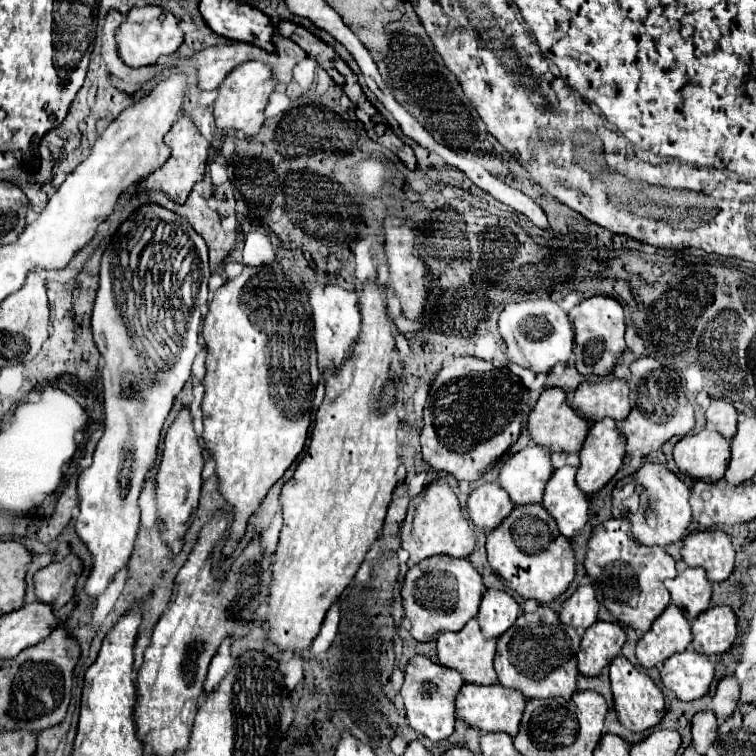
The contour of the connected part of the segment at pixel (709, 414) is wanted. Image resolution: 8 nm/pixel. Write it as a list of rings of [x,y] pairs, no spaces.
[[[714,400],[706,410],[706,426],[724,434],[724,438],[732,438],[736,434],[736,410],[732,404],[724,400]]]

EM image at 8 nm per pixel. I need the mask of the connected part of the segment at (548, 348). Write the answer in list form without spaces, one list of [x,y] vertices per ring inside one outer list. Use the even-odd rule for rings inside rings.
[[[536,298],[518,304],[508,304],[498,318],[498,330],[506,344],[506,356],[512,364],[518,364],[536,374],[548,374],[558,362],[568,362],[572,356],[574,332],[568,314],[552,300]]]

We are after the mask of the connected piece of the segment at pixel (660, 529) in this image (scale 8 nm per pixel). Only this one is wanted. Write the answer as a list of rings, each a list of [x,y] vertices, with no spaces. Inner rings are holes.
[[[646,462],[638,472],[616,482],[612,492],[612,516],[628,518],[632,536],[644,546],[668,546],[684,538],[686,528],[692,520],[690,510],[690,488],[678,480],[666,466]]]

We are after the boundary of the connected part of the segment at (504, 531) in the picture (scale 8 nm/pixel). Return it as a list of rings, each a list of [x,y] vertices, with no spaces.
[[[542,504],[514,508],[512,514],[488,534],[486,556],[490,568],[506,582],[510,590],[518,592],[522,598],[532,598],[538,604],[552,602],[564,594],[574,580],[574,550],[568,538],[558,534],[554,518],[550,518]]]

